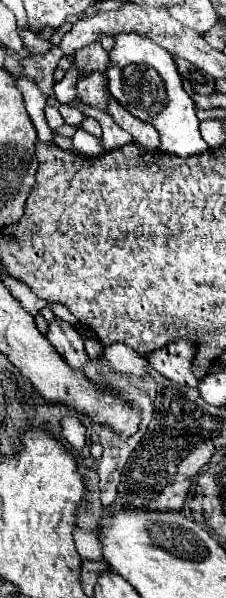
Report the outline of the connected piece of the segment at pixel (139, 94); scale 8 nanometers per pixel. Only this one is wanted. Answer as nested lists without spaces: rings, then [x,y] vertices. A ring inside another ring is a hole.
[[[136,33],[118,35],[116,45],[110,51],[110,67],[106,75],[108,89],[116,97],[116,101],[140,121],[156,127],[162,141],[160,149],[164,153],[190,157],[196,153],[204,153],[208,149],[198,131],[200,121],[196,117],[194,101],[182,89],[182,79],[176,69],[174,57],[164,47]]]

